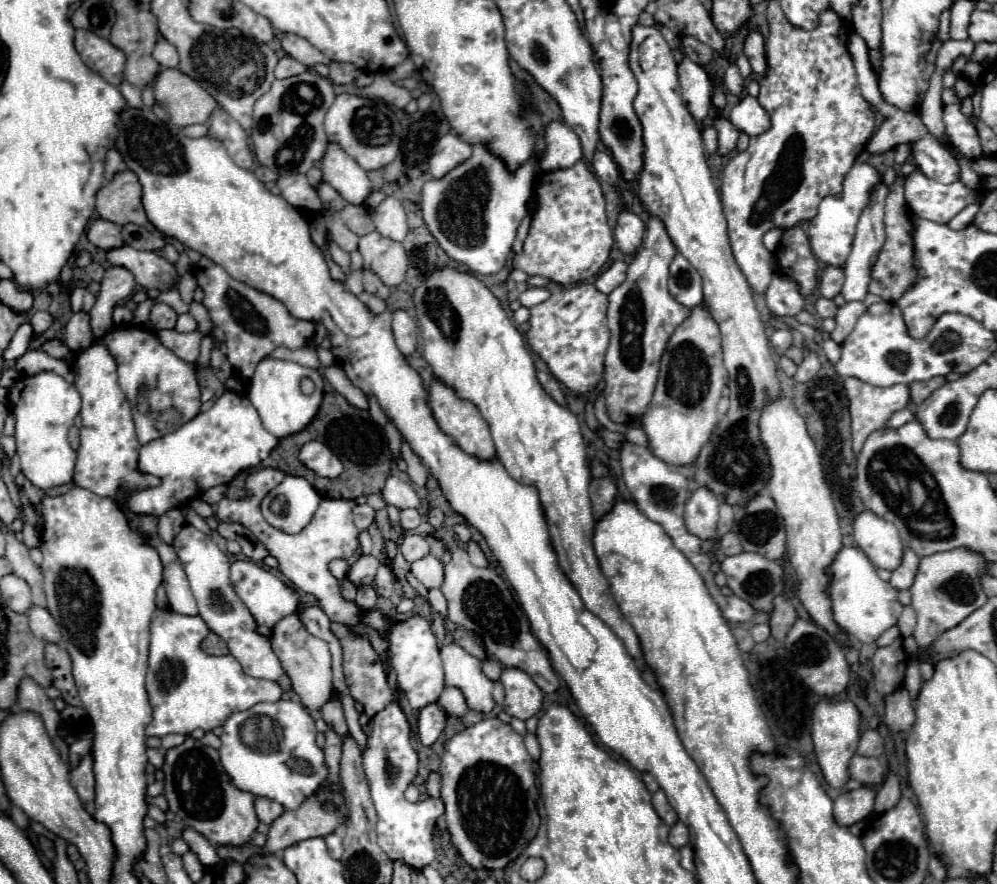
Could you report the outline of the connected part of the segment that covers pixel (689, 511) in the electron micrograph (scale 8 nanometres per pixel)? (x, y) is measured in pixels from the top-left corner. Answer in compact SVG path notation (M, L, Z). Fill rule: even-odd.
M698 487L686 503L684 521L690 533L698 535L700 539L710 539L716 535L718 523L718 497L708 491L708 487Z

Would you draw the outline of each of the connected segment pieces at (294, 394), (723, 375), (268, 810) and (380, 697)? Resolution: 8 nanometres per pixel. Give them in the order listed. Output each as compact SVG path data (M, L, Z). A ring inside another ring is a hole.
M266 357L258 363L256 373L248 387L248 399L260 413L264 427L278 439L302 431L316 417L316 413L322 405L322 393L324 393L324 377L318 369L308 369L294 361L284 361L284 359L274 359L274 357ZM302 377L310 377L316 383L316 389L312 395L300 393Z
M694 307L690 317L676 327L676 331L668 341L668 347L660 361L660 375L654 397L646 407L646 413L642 415L642 429L646 431L650 451L668 465L690 469L692 463L696 463L696 455L700 455L700 449L704 447L704 443L708 443L712 431L716 429L718 423L716 405L722 399L722 389L726 387L726 383L728 383L728 371L722 363L718 325L704 307Z
M256 797L254 801L254 809L256 809L256 815L262 823L270 825L276 817L280 817L284 813L284 807L272 799L266 799L266 797Z
M332 623L332 631L334 635L340 639L342 647L344 647L344 677L346 677L346 685L350 689L350 695L360 701L364 705L364 713L368 717L376 715L378 711L382 711L392 699L392 689L388 685L388 679L386 679L386 671L378 659L378 655L374 653L372 645L362 639L362 637L356 637L354 633L350 633L342 623Z

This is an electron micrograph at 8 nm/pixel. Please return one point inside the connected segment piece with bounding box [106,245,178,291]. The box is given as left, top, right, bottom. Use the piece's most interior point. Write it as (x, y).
(151, 271)

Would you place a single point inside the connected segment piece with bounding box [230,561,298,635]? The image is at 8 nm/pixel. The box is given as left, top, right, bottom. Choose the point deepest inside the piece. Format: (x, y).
(268, 599)

